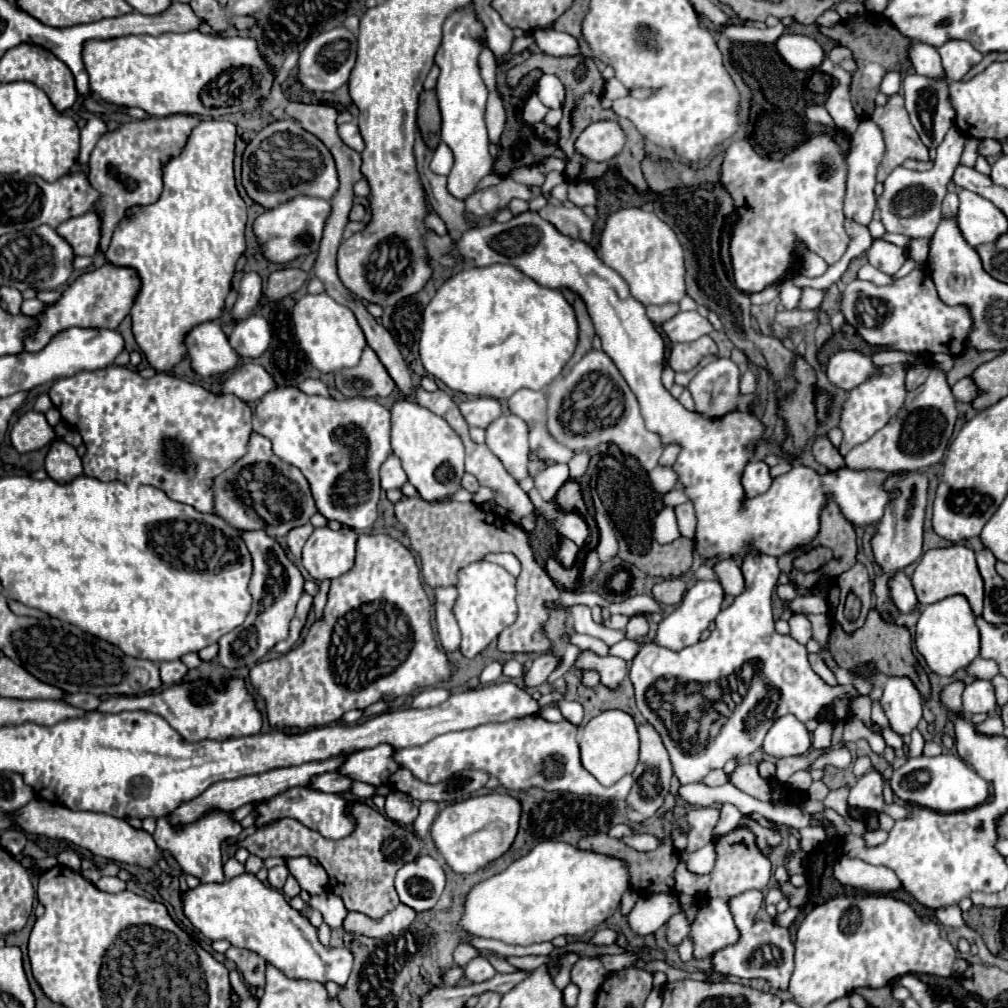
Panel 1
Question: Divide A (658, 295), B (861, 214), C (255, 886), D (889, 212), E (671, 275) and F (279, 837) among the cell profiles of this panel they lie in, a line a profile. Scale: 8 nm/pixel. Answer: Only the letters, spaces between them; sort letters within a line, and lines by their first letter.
A E
B
C
D
F

